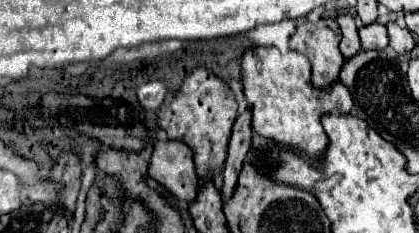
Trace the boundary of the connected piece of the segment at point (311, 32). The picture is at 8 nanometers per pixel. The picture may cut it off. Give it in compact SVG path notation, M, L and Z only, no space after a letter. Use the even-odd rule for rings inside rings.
M334 19L304 23L290 39L290 49L306 55L312 63L312 83L320 89L330 89L340 75L346 59L338 51L340 27Z

